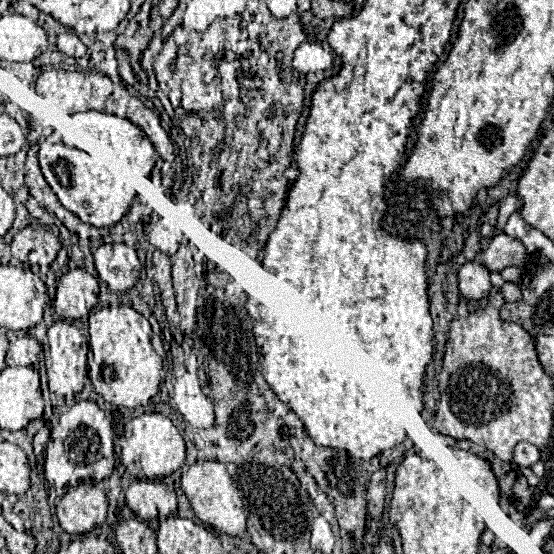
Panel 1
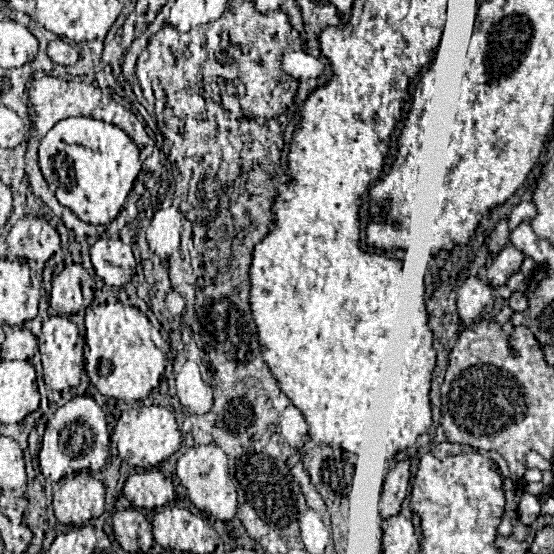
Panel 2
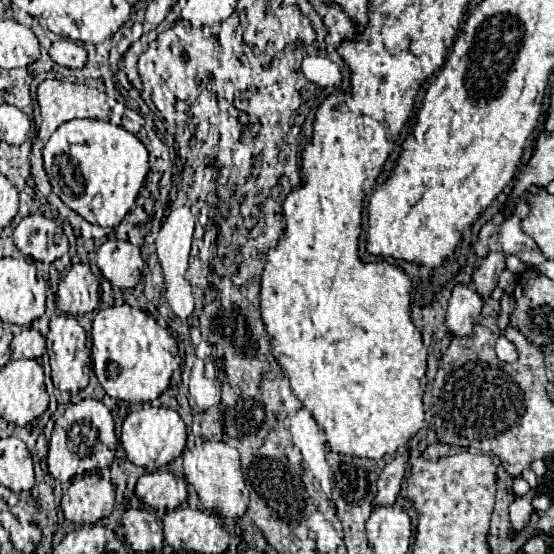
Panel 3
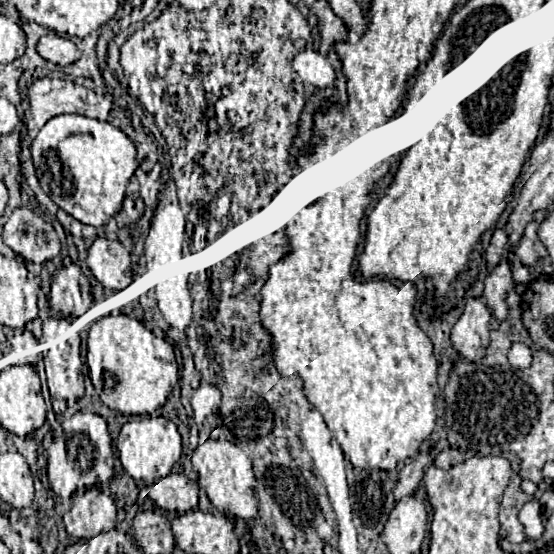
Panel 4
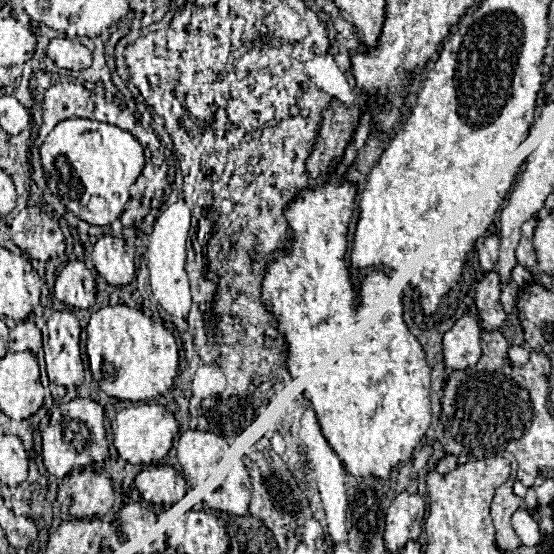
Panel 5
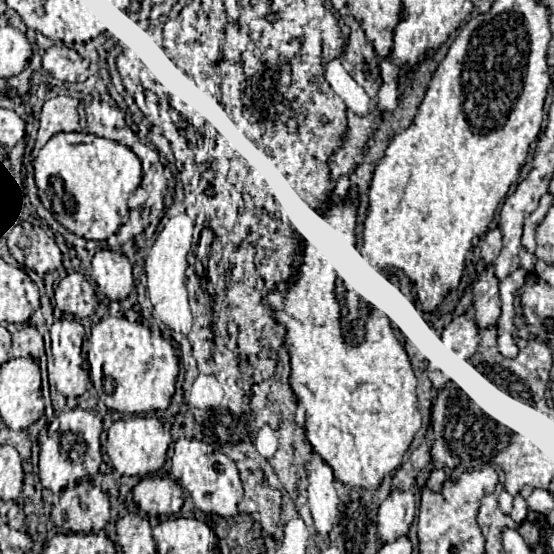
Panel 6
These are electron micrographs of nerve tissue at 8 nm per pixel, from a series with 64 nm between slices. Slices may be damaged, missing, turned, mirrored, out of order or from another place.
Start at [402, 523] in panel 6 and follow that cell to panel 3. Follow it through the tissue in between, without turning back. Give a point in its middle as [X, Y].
[389, 528]

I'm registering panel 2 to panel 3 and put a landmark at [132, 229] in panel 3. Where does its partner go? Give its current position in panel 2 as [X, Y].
[123, 228]

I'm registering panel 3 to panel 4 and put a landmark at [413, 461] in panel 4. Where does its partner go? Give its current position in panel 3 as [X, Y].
[401, 457]

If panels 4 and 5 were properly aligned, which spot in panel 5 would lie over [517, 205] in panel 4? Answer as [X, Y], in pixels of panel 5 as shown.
[509, 204]

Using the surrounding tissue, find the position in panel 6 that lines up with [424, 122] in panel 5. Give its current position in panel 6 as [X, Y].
[433, 119]

